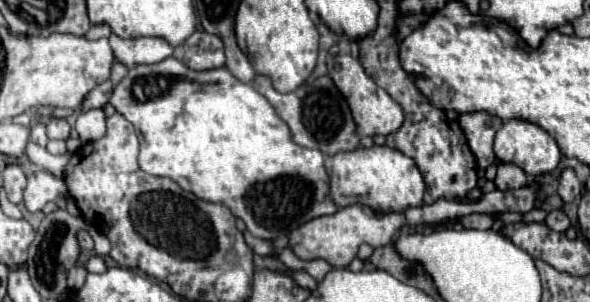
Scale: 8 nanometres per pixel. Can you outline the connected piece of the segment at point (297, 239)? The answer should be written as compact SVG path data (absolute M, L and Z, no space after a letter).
M355 204L337 210L331 216L319 216L297 230L291 232L289 236L289 246L301 260L325 260L333 268L347 268L347 264L357 256L357 248L361 244L369 244L373 248L377 246L387 246L393 242L395 232L399 232L407 224L405 214L401 212L389 212L389 214L377 214L375 210Z

